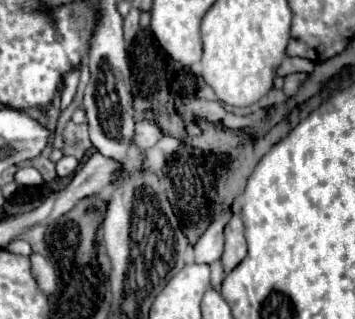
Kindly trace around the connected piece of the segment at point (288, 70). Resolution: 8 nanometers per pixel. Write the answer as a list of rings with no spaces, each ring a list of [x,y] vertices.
[[[286,57],[286,59],[280,63],[276,75],[278,75],[278,77],[288,77],[288,75],[292,75],[292,73],[306,73],[306,75],[310,75],[312,71],[314,71],[314,63],[312,63],[312,61],[308,61],[308,59],[298,59],[298,57]]]

